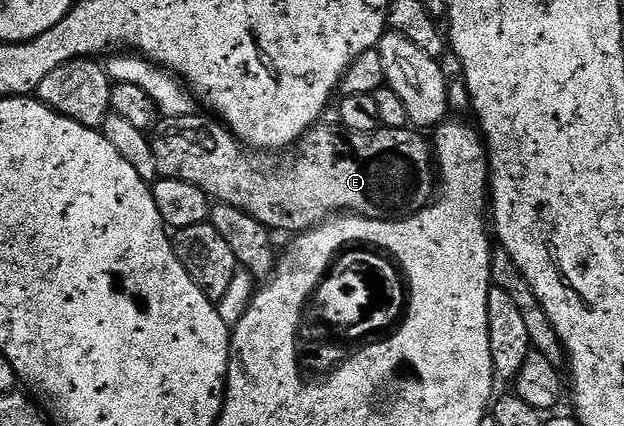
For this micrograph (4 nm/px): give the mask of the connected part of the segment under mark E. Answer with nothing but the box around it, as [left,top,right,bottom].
[150,113,437,236]

